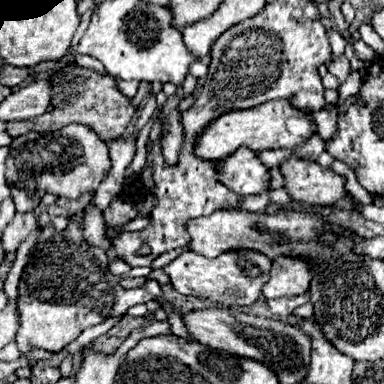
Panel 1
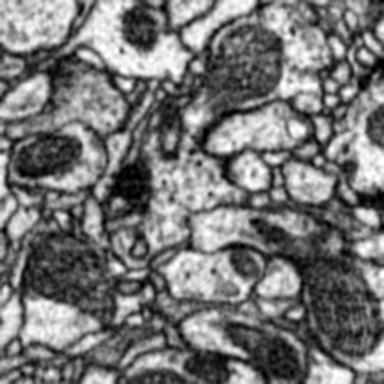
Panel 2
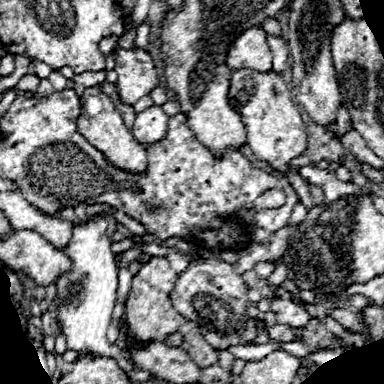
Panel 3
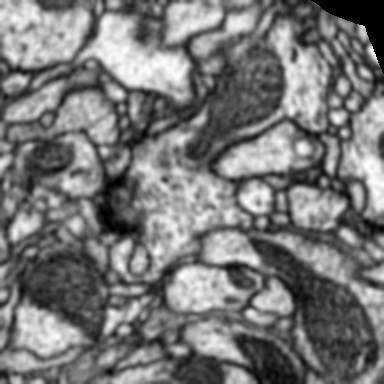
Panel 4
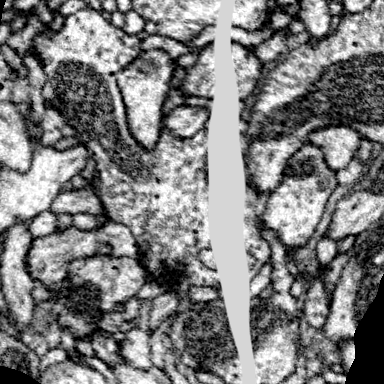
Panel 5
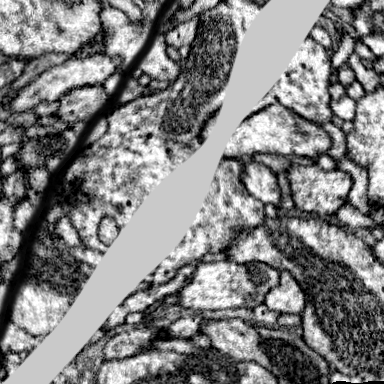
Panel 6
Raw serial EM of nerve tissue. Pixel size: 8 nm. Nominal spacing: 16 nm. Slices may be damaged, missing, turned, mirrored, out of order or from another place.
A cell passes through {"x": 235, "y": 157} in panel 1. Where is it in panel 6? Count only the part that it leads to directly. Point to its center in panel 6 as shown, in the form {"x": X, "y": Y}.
{"x": 258, "y": 181}

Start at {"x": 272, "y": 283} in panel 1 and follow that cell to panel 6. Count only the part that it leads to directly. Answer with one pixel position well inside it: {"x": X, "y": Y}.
{"x": 289, "y": 296}

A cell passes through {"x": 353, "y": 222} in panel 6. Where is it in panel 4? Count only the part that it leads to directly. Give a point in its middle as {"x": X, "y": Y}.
{"x": 348, "y": 235}

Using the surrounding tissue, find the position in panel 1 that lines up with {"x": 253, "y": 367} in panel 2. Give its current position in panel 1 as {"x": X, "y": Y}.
{"x": 265, "y": 367}

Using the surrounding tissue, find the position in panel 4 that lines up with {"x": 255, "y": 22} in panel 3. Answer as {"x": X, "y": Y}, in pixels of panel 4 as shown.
{"x": 298, "y": 312}

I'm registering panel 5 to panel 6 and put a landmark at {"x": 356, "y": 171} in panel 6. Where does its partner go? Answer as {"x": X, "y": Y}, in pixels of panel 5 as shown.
{"x": 208, "y": 36}

